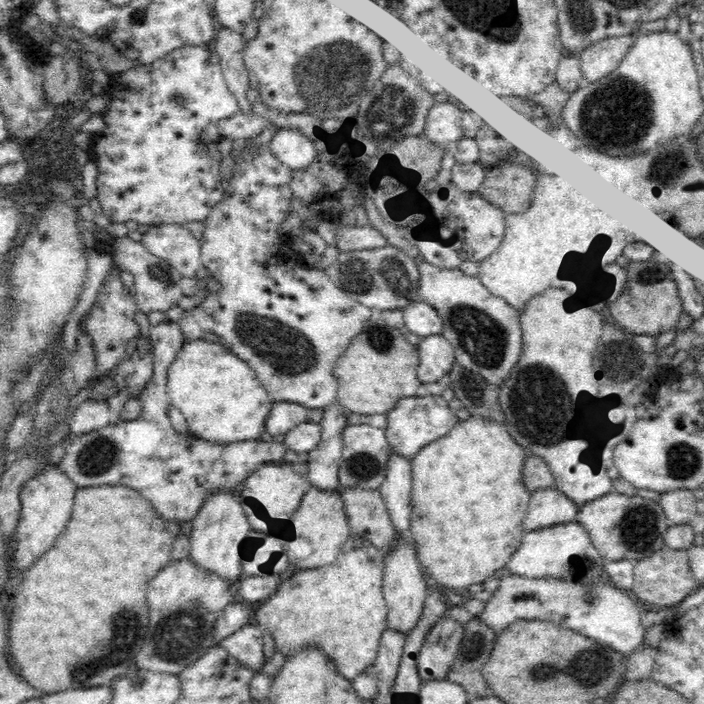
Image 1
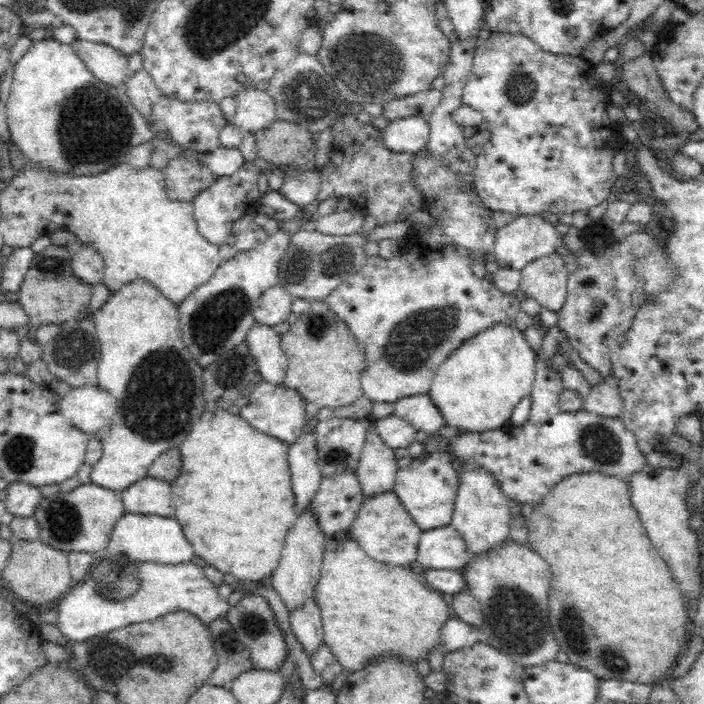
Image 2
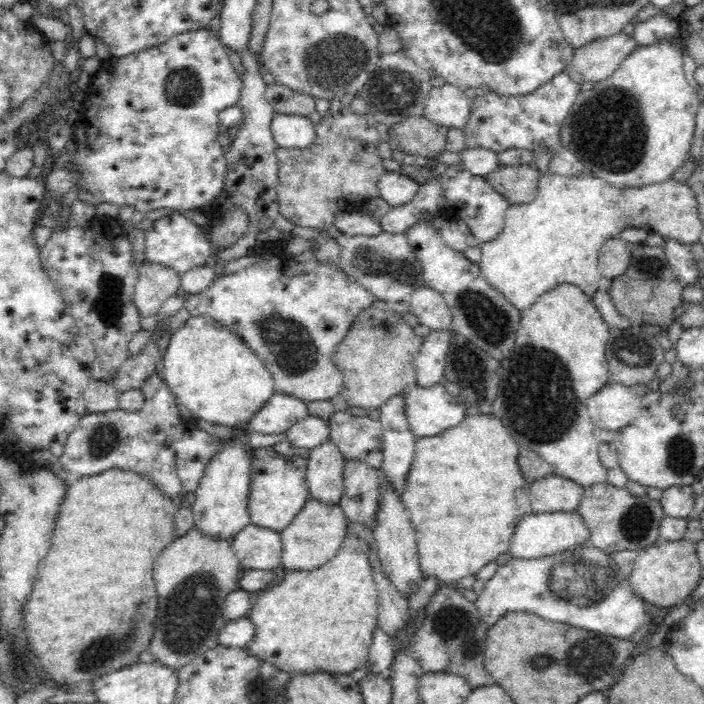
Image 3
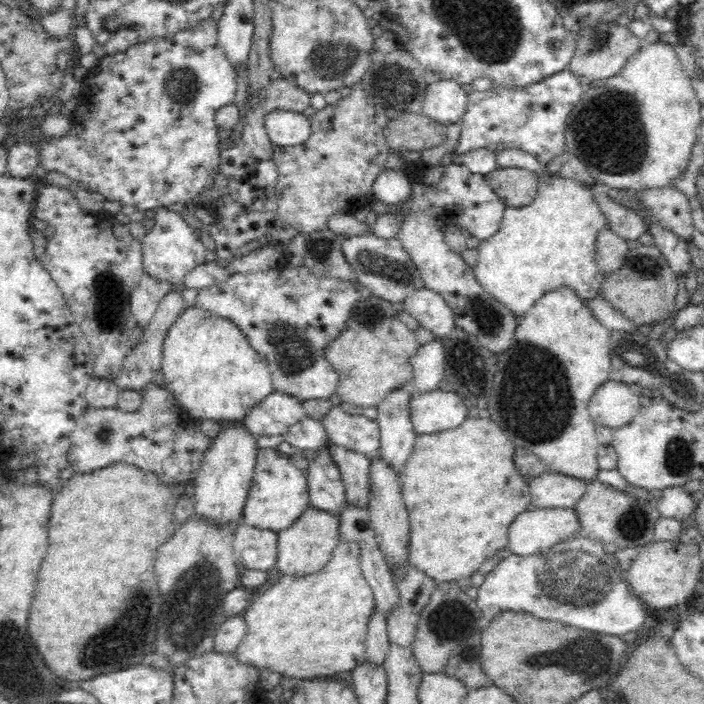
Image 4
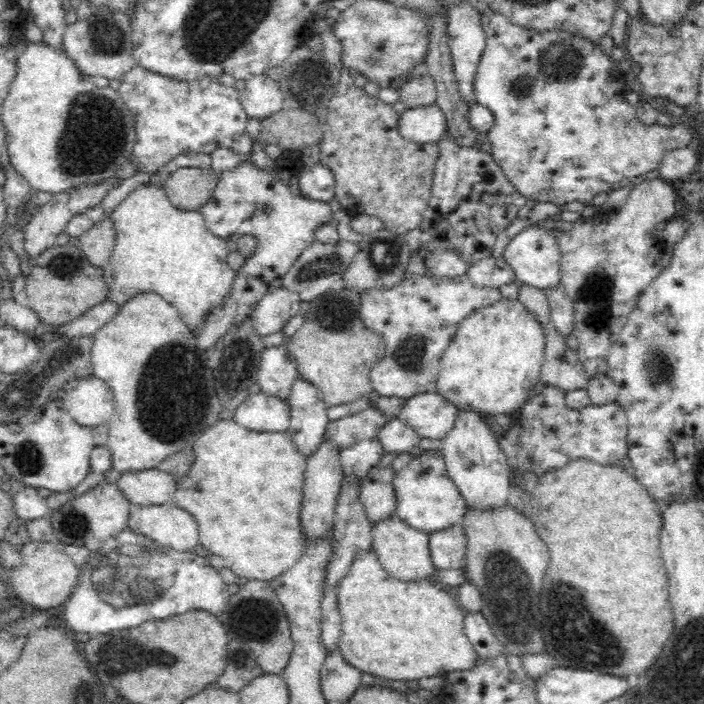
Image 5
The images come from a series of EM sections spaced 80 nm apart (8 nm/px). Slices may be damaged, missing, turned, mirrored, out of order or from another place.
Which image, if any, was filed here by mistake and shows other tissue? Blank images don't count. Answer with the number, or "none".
none

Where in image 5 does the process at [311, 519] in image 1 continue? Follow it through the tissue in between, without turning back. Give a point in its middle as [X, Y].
[404, 552]

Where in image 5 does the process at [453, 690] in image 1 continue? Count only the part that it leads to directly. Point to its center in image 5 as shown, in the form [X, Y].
[266, 697]

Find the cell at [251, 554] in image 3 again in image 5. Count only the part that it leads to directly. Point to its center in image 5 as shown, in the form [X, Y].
[447, 547]

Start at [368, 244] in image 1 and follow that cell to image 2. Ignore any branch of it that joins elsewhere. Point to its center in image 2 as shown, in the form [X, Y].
[349, 223]

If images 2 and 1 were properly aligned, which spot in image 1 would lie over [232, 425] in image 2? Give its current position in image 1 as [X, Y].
[467, 432]

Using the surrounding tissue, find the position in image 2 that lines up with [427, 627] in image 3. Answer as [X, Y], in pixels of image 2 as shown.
[276, 627]

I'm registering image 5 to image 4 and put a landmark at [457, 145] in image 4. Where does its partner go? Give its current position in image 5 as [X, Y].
[246, 145]

